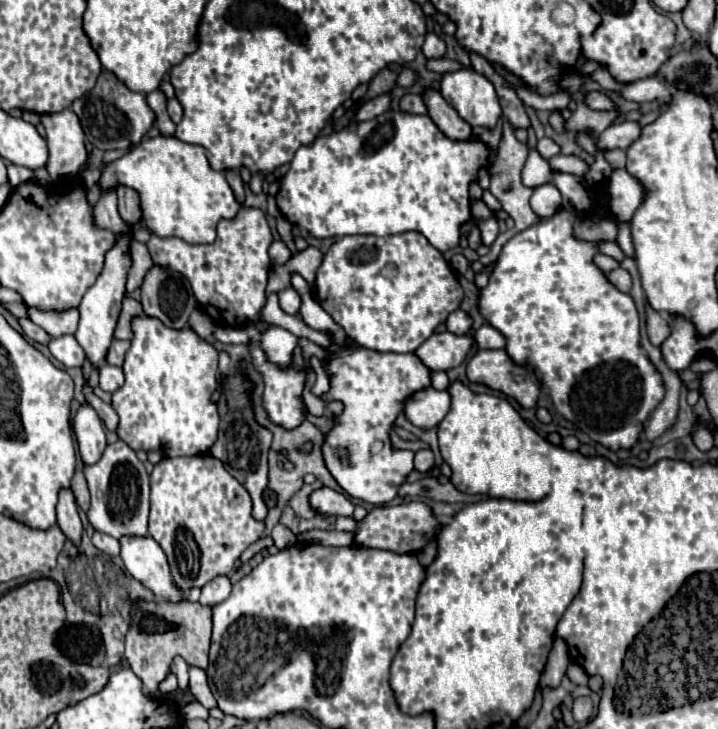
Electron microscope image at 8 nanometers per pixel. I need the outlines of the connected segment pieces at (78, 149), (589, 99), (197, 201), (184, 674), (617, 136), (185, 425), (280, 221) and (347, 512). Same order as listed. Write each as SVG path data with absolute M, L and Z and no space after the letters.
M65 108L57 114L41 114L41 124L47 132L45 138L49 146L49 176L53 180L75 176L81 164L87 160L85 132L77 114L71 108Z
M587 92L585 94L585 104L591 110L613 110L613 102L603 94L603 92Z
M157 136L157 138L149 138L143 140L141 144L137 144L135 150L131 150L129 154L125 154L119 162L111 164L101 178L101 188L117 188L119 184L129 186L133 190L139 192L141 196L141 210L143 210L143 218L149 226L149 230L161 238L169 238L169 236L177 236L189 244L211 244L215 240L215 226L221 218L233 218L241 204L235 200L233 190L229 188L225 174L215 172L205 156L205 150L201 146L193 146L187 142L177 140L175 136Z
M175 658L173 672L179 678L179 690L187 692L189 690L189 682L187 682L189 680L189 666L187 666L187 662L183 658Z
M623 122L617 126L609 126L605 132L597 138L599 150L615 150L615 148L627 148L631 142L635 142L641 134L641 126L637 122Z
M139 316L133 320L133 340L125 356L125 384L113 394L113 408L119 414L117 436L133 450L161 452L165 458L205 454L217 440L219 414L217 404L211 400L217 388L217 350L199 338L189 326L171 330L157 318Z
M280 216L276 220L277 230L281 239L286 243L287 247L291 250L292 255L296 254L298 250L296 249L294 240L292 240L292 224L289 224L287 220Z
M321 488L311 494L311 506L319 514L333 514L333 516L353 516L353 504L339 492L331 488Z

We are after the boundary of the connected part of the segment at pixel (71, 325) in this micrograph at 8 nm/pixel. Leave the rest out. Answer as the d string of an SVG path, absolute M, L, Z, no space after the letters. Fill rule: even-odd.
M27 308L27 312L29 312L29 318L53 338L75 334L79 324L79 310L75 308L69 312L41 312L35 308Z

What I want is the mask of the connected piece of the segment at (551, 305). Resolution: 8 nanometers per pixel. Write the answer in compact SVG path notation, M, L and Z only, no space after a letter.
M561 210L543 222L529 226L509 238L493 266L487 288L481 290L479 308L485 320L497 328L505 340L505 350L517 364L531 364L541 372L549 388L555 410L583 430L593 442L611 450L631 448L639 440L643 424L665 390L659 372L639 346L639 316L629 294L619 292L593 264L597 246L573 236L575 216Z

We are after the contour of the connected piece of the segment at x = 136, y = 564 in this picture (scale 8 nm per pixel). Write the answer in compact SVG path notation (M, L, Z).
M149 534L141 538L125 536L119 538L119 544L119 556L133 578L143 582L149 590L153 590L157 598L165 598L171 602L179 602L183 598L181 590L177 590L171 580L163 548Z

